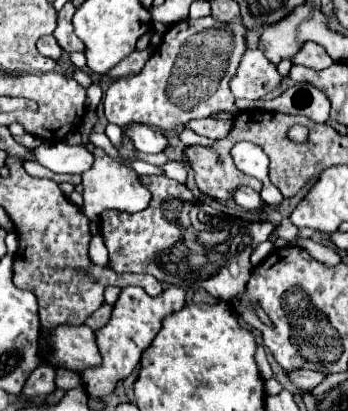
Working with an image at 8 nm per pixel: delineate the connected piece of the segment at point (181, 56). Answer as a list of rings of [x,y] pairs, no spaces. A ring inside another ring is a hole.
[[[212,17],[184,19],[184,21],[174,23],[164,33],[162,45],[154,49],[152,57],[146,61],[146,65],[142,67],[142,71],[138,75],[118,79],[108,87],[108,91],[104,95],[106,119],[110,123],[116,123],[122,129],[132,125],[132,123],[146,123],[146,125],[170,131],[176,127],[184,127],[184,123],[190,119],[210,117],[210,115],[222,113],[222,111],[236,117],[240,113],[240,109],[234,105],[234,97],[228,89],[228,81],[234,77],[236,67],[238,67],[238,63],[246,51],[244,37],[246,37],[246,29],[240,23],[216,29],[216,21]]]

